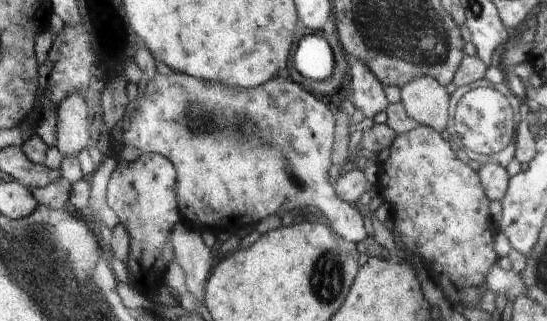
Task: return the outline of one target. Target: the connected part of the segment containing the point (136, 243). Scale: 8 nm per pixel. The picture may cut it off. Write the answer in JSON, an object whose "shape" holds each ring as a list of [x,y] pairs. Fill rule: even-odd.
{"shape":[[[156,153],[140,155],[131,163],[120,161],[108,183],[108,204],[116,213],[120,224],[126,229],[130,240],[130,254],[125,262],[129,274],[128,284],[153,300],[157,296],[159,287],[164,286],[162,280],[166,280],[166,272],[170,272],[170,268],[174,268],[174,262],[177,259],[172,252],[172,236],[174,236],[174,229],[181,218],[178,214],[179,200],[176,198],[178,184],[174,165],[170,164],[165,156]]]}

